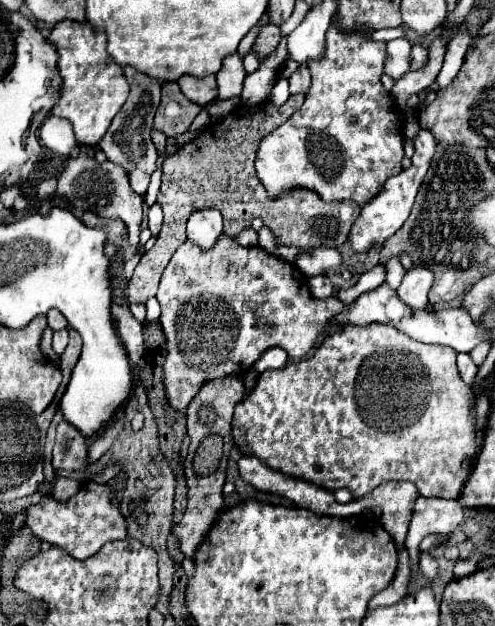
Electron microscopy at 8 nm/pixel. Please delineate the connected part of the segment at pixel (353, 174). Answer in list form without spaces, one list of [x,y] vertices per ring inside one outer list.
[[[335,23],[327,31],[325,55],[319,61],[309,61],[307,67],[313,77],[313,85],[307,91],[305,105],[297,109],[289,121],[263,137],[255,167],[267,193],[277,197],[289,189],[305,187],[319,193],[325,201],[351,199],[359,205],[367,203],[383,187],[387,177],[401,171],[403,159],[403,115],[397,111],[391,95],[381,83],[383,65],[387,55],[387,41],[373,41],[369,35],[355,31],[347,33]]]

